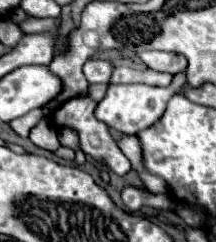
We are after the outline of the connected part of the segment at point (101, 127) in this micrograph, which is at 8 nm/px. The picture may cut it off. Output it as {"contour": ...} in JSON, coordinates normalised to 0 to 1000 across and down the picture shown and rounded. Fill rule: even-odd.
{"contour":[[[412,393],[338,401],[338,409],[301,417],[282,442],[264,442],[264,450],[245,459],[245,475],[227,475],[227,492],[236,492],[245,525],[264,525],[264,533],[338,533],[338,541],[356,541],[356,558],[366,558],[366,607],[375,607],[375,624],[384,624],[394,640],[412,640],[412,649],[431,649],[440,665],[477,674],[477,682],[505,690],[523,715],[579,723],[579,715],[597,715],[606,674],[597,674],[597,657],[560,632],[560,616],[542,607],[532,574],[523,574],[514,550],[505,550],[505,525],[495,525],[486,508],[468,508],[468,500],[440,492],[440,475],[431,475],[431,467],[440,467],[440,442],[449,442],[449,417],[431,417]]]}

